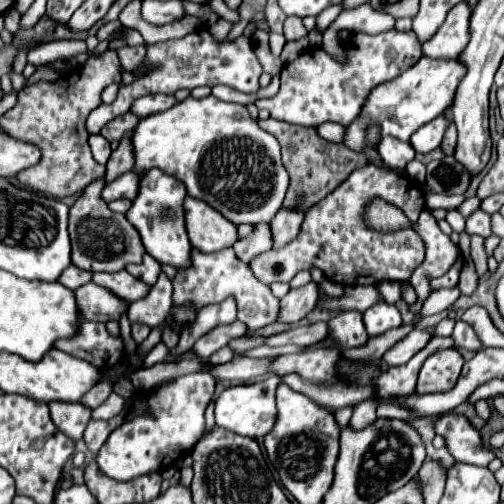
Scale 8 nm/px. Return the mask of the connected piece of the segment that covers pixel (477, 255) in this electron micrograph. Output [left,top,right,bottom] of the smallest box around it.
[470,235,487,276]

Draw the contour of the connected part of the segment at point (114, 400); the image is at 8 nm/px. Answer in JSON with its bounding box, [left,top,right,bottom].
[91,392,125,420]

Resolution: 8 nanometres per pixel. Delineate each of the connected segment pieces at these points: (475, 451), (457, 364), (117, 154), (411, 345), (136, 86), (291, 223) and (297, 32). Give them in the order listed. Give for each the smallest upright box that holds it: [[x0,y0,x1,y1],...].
[[435,416,495,466],[417,348,463,394],[107,132,135,182],[383,330,431,366],[87,28,261,134],[271,208,305,248],[283,16,307,40]]

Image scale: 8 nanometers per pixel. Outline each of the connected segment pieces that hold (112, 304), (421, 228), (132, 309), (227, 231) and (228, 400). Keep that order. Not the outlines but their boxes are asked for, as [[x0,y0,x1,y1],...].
[[75,282,127,322],[409,210,459,315],[129,272,180,349],[185,196,237,252],[215,376,281,440]]

